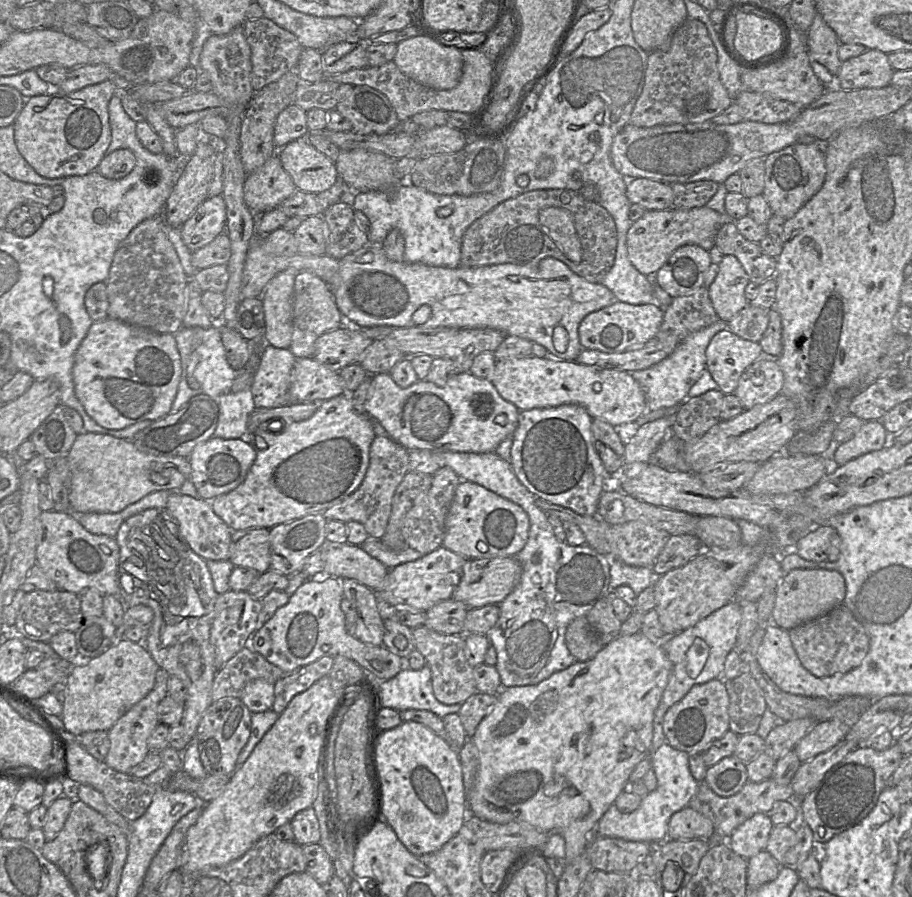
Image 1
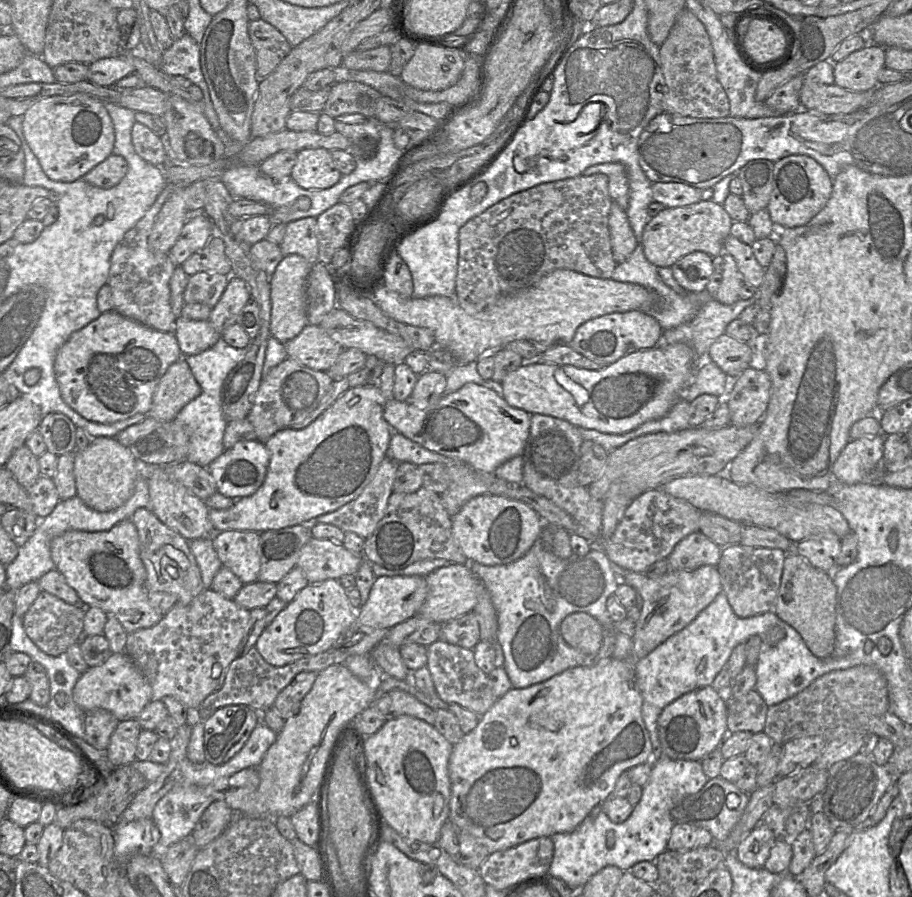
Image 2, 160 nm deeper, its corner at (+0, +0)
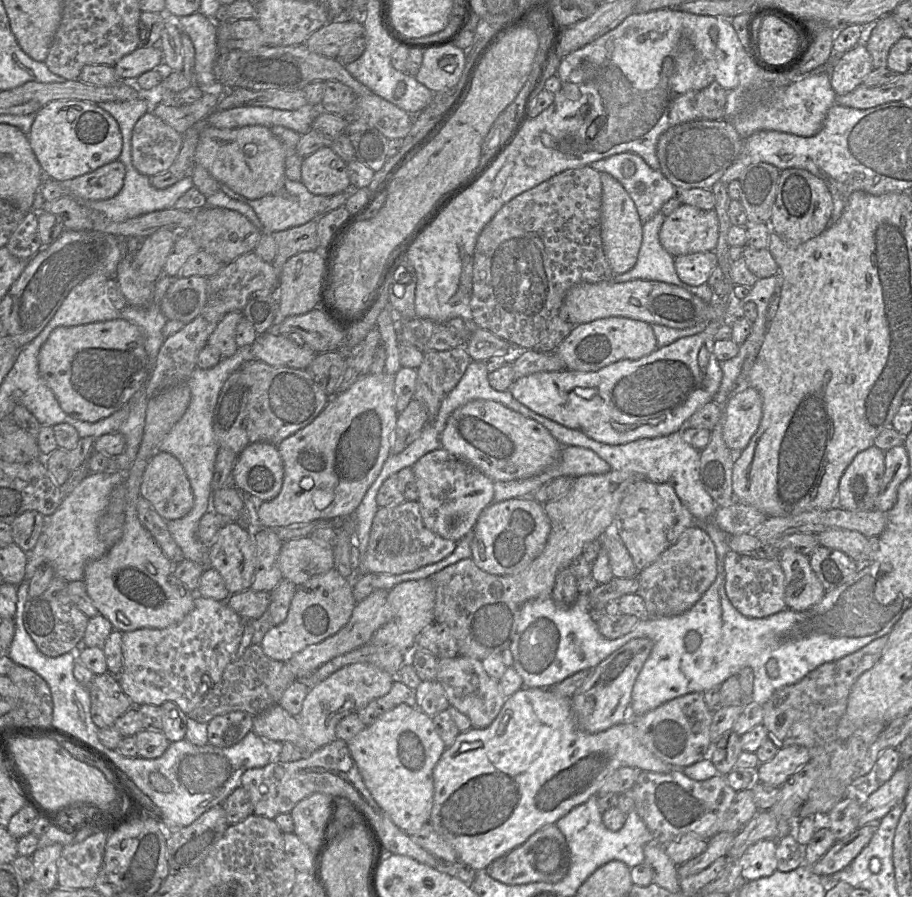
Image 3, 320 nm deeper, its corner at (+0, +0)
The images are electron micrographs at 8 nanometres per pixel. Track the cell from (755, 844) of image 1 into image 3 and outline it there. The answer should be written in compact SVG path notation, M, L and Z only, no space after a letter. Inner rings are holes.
M765 839L748 847L741 857L741 876L745 881L767 877L777 870L777 841Z

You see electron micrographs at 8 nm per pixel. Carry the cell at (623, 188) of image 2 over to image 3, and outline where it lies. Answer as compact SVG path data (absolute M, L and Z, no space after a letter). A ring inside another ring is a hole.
M624 152L608 158L595 161L589 165L599 173L608 173L614 177L626 190L635 204L642 223L660 212L662 206L676 197L678 189L659 170L654 170L639 155Z

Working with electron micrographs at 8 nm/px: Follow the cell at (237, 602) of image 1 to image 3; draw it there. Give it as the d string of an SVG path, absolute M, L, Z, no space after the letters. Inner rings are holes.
M196 594L193 609L179 623L164 629L140 628L134 631L124 632L121 642L123 666L120 674L117 676L122 690L134 706L143 704L161 706L166 701L172 701L176 703L185 714L190 713L212 691L214 686L220 681L227 665L232 662L232 654L236 651L236 646L239 643L239 629L242 626L243 620L244 619L233 611L226 602Z

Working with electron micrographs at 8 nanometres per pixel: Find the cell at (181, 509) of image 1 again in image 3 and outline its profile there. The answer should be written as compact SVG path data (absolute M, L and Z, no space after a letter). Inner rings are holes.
M157 451L148 462L142 475L140 496L149 501L165 521L186 516L194 505L194 495L186 472L179 460L168 452Z

